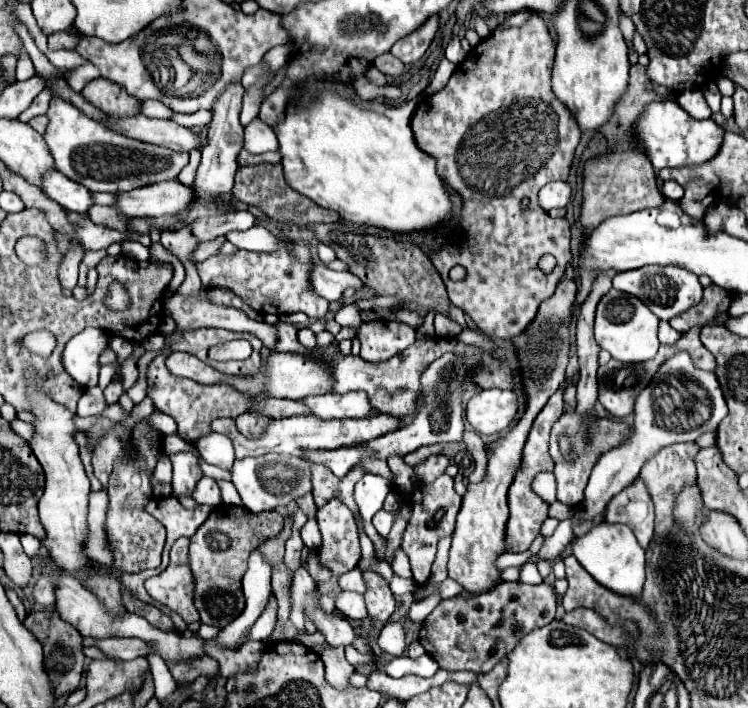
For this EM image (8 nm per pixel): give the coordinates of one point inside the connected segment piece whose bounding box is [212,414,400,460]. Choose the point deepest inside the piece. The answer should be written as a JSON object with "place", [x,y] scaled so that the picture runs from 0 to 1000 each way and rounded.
{"place":[392,614]}

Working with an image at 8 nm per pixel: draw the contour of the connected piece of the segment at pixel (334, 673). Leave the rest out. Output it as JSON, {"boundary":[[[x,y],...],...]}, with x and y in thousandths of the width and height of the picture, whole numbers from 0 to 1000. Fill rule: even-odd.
{"boundary":[[[439,912],[428,921],[428,929],[436,941],[439,963],[444,963],[444,969],[449,969],[449,972],[465,969],[465,955],[473,949],[473,944],[463,932],[460,915],[457,912]]]}

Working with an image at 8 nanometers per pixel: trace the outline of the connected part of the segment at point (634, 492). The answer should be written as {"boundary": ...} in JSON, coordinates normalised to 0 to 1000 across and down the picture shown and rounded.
{"boundary":[[[850,675],[845,686],[832,692],[810,715],[810,734],[816,740],[837,740],[850,754],[856,771],[864,777],[874,754],[874,715],[866,703],[866,692]]]}

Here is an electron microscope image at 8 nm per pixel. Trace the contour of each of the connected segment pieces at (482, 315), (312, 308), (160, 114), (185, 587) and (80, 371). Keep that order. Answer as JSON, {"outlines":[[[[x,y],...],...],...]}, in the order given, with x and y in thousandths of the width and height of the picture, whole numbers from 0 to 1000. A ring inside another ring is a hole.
{"outlines":[[[[711,20],[695,40],[663,40],[626,73],[594,127],[559,147],[548,172],[559,209],[586,226],[586,246],[620,282],[618,308],[612,314],[612,342],[591,342],[586,350],[578,350],[575,367],[596,401],[602,427],[628,444],[639,463],[655,477],[690,477],[698,472],[717,449],[722,427],[741,415],[757,373],[765,367],[759,311],[735,308],[733,299],[719,291],[719,271],[727,260],[759,251],[767,212],[775,201],[775,181],[770,178],[767,164],[735,124],[741,71],[743,62],[735,42],[719,20]],[[703,277],[709,280],[709,291],[701,297],[698,280]],[[727,359],[743,364],[743,379],[735,387],[719,379],[719,367]],[[610,373],[626,381],[626,390],[618,398],[604,398],[599,393],[602,379]]],[[[377,342],[366,356],[316,353],[310,362],[281,362],[278,367],[262,373],[262,379],[273,407],[305,407],[348,444],[380,444],[385,438],[380,427],[404,427],[404,441],[409,441],[417,452],[433,449],[439,441],[439,424],[422,418],[422,412],[417,410],[414,384],[420,379],[420,370],[414,350],[409,347]]],[[[211,141],[190,144],[190,161],[193,164],[203,164],[203,167],[222,167],[222,169],[230,167],[230,155],[222,147],[211,144]]],[[[241,760],[227,777],[227,799],[219,811],[195,822],[198,839],[227,862],[238,864],[249,881],[265,876],[259,859],[259,815],[251,799],[251,760]]],[[[115,463],[115,466],[110,466],[110,472],[104,477],[96,477],[96,483],[99,483],[96,503],[88,503],[88,497],[94,497],[94,486],[83,503],[88,525],[115,548],[131,545],[131,528],[134,528],[131,506],[136,500],[136,494],[144,489],[144,475],[131,463]]]]}

